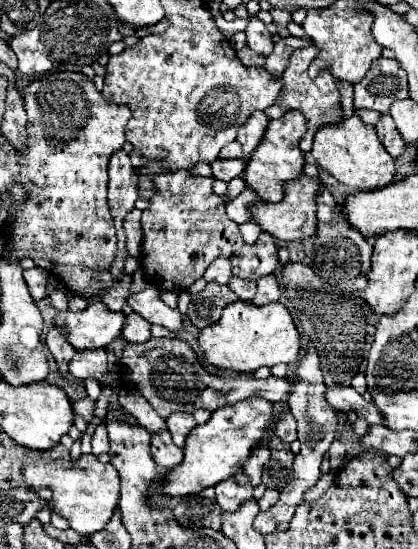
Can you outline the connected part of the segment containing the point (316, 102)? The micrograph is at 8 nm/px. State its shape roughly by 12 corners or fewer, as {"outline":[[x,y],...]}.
{"outline":[[316,45],[292,53],[284,89],[264,111],[278,119],[296,109],[306,117],[304,153],[324,125],[344,119],[336,79],[308,77]]}

